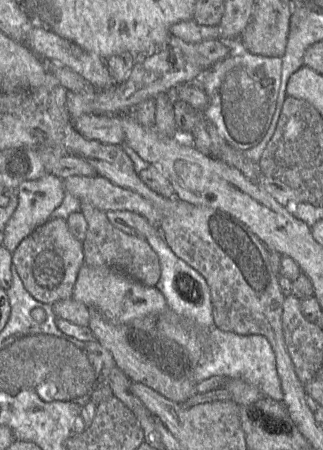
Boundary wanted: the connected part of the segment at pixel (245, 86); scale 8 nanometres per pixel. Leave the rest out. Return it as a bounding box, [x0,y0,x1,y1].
[193,47,282,152]

